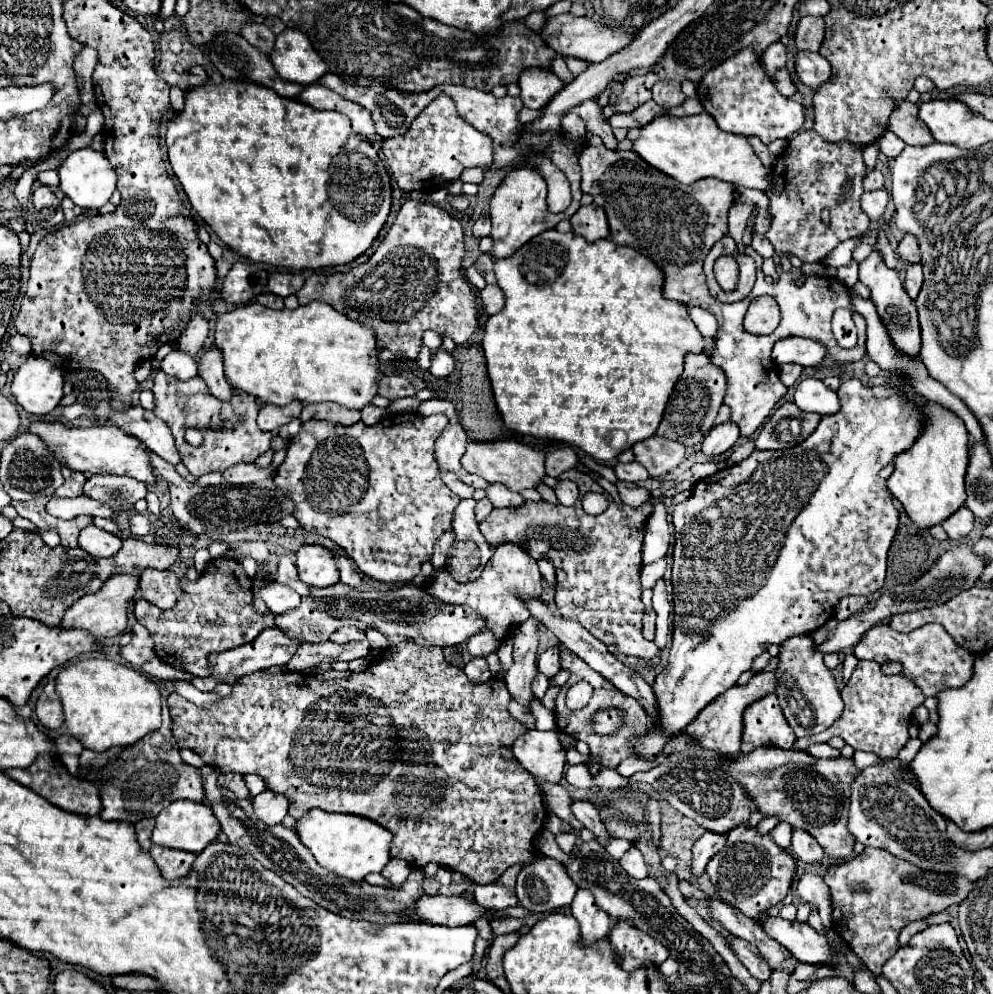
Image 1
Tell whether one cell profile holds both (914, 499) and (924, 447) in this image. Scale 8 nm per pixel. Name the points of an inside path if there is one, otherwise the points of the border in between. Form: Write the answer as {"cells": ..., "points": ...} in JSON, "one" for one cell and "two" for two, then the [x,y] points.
{"cells":"one","points":[[917,473]]}

